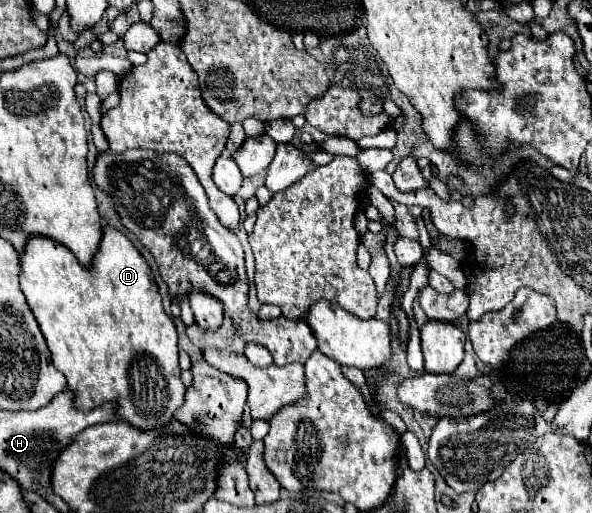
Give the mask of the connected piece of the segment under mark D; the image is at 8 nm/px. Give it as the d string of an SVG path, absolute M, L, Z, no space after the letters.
M105 225L93 269L85 269L61 243L47 237L29 239L21 255L21 291L47 341L53 365L67 377L67 389L75 391L73 401L77 411L91 411L113 401L119 403L115 409L117 419L141 431L169 425L173 413L185 401L185 385L179 377L177 329L173 319L163 311L147 261L121 231Z

